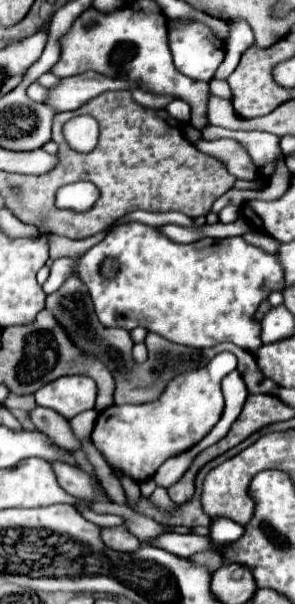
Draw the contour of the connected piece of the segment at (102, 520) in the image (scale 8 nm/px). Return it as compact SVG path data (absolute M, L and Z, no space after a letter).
M79 504L76 505L76 508L82 514L82 516L84 516L84 518L98 525L100 528L125 524L125 520L118 515L98 514L94 512L90 508L90 504Z

